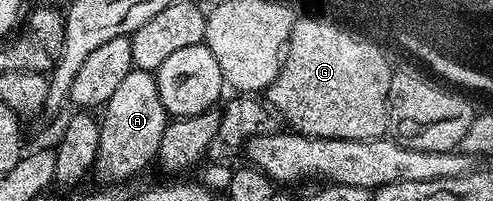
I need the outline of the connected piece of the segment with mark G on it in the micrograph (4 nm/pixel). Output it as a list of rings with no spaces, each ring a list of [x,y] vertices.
[[[296,24],[291,31],[291,39],[287,46],[317,46],[317,48],[286,48],[285,59],[282,68],[279,70],[279,76],[272,82],[271,87],[266,89],[265,100],[268,105],[281,117],[288,129],[299,133],[300,136],[320,136],[321,138],[341,138],[342,140],[378,140],[388,131],[389,128],[389,86],[391,85],[392,65],[384,64],[384,57],[375,50],[375,42],[368,40],[358,40],[355,36],[350,36],[344,27],[339,27],[336,32],[331,30],[321,30],[321,26],[309,26],[309,34],[303,34],[303,26],[298,28]]]

